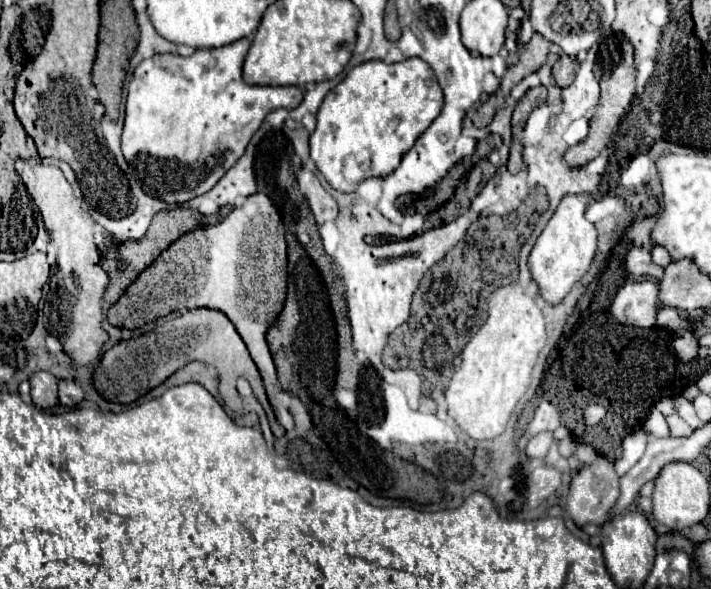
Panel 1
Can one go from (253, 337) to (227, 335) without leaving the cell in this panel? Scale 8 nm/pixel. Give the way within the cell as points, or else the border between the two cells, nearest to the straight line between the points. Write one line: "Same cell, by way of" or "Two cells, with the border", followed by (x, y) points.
Two cells, with the border (181, 312), (208, 308), (224, 313), (232, 322), (232, 325), (234, 325), (236, 331), (238, 331), (242, 341), (246, 344), (250, 357), (261, 375)

